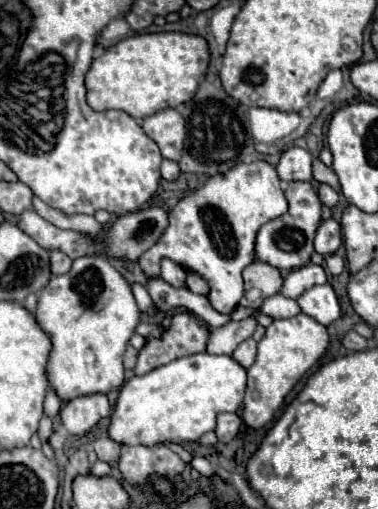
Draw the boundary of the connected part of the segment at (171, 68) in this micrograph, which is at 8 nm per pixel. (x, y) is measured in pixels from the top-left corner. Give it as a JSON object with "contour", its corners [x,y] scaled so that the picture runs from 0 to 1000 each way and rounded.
{"contour":[[[381,65],[349,69],[286,92],[228,143],[228,194],[249,218],[317,214],[354,234],[381,234],[444,210],[503,198],[524,155],[550,132],[550,84],[492,65]]]}

